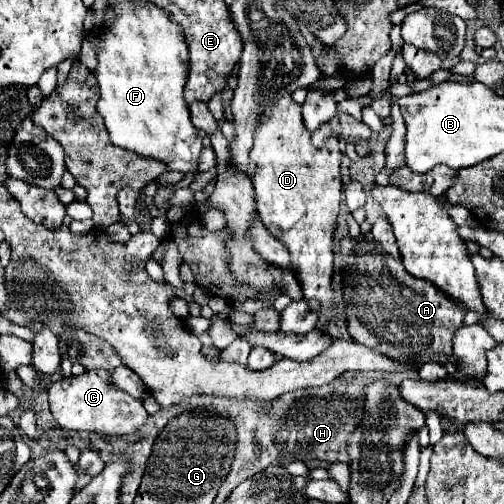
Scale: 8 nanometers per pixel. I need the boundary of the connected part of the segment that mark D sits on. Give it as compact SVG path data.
M281 96L271 104L271 114L257 120L255 144L249 152L249 158L257 166L251 176L257 212L271 234L289 248L305 298L315 298L321 304L317 328L323 330L325 324L335 316L331 304L331 242L341 204L339 142L335 136L331 136L323 148L315 148L311 144L311 132L305 128L301 116L301 104L297 104L291 96Z

